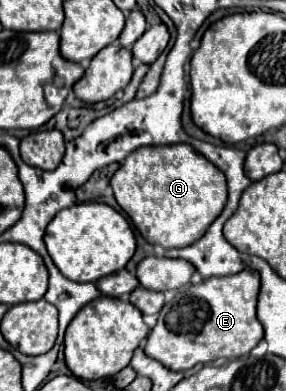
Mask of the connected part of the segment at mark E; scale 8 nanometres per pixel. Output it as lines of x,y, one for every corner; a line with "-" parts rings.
243,269
179,289
159,311
157,325
147,337
145,353
171,371
191,369
197,363
209,363
221,357
235,359
247,355
263,339
263,327
255,317
259,285
259,275

